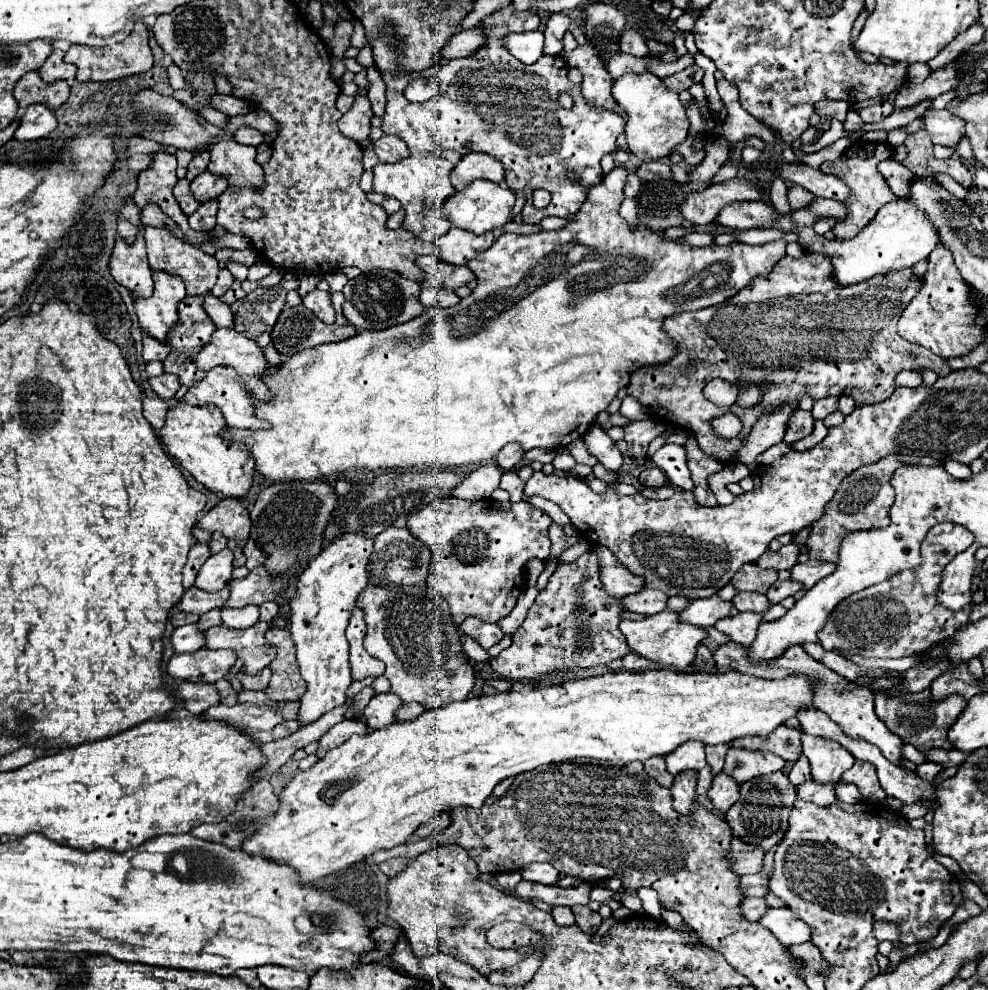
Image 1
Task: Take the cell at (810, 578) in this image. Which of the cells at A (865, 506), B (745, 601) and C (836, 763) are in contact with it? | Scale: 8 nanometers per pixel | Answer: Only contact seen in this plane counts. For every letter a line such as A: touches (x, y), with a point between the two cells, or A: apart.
A: touches (823, 560)
B: apart
C: apart

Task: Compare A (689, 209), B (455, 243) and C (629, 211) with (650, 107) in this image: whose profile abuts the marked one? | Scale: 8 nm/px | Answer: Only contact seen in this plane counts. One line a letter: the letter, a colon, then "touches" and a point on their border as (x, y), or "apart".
A: apart
B: apart
C: apart

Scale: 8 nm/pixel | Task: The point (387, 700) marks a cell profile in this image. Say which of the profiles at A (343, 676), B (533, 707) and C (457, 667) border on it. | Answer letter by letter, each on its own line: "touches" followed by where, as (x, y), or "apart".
A: apart
B: touches (383, 726)
C: touches (397, 695)

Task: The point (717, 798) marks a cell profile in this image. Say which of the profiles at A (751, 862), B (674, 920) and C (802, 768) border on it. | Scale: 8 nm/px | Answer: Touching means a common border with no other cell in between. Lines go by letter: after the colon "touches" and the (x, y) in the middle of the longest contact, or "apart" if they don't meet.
A: apart
B: apart
C: apart

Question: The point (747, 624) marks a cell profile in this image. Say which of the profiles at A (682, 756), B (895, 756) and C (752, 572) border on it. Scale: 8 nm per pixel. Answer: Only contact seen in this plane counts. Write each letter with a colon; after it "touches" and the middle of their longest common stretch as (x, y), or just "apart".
A: apart
B: touches (738, 643)
C: apart

